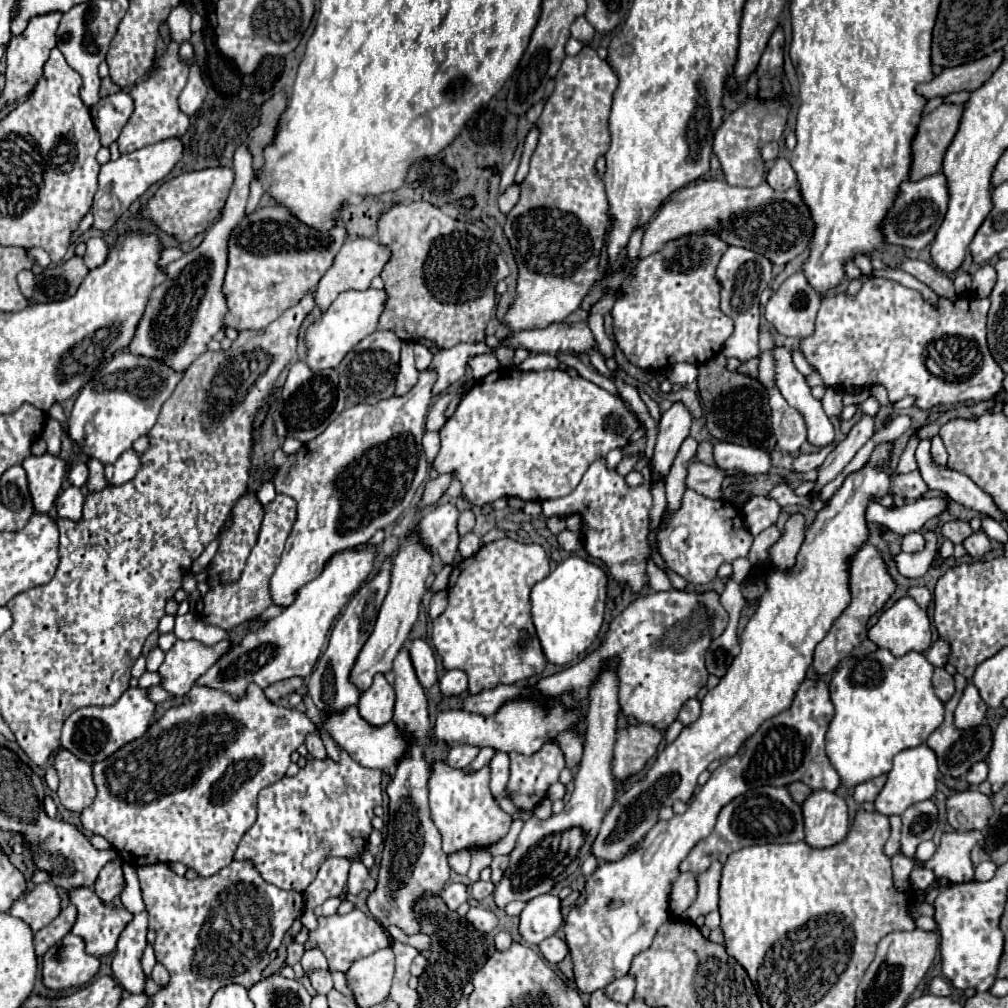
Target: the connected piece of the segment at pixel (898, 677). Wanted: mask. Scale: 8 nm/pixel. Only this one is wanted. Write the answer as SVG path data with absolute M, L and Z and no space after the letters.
M878 649L864 657L848 657L840 663L830 683L830 697L836 713L826 733L826 753L846 787L854 787L872 777L886 775L892 769L892 759L896 753L926 743L930 733L940 727L944 717L944 703L936 695L932 675L934 665L926 659L924 653L918 651L894 657L888 649Z

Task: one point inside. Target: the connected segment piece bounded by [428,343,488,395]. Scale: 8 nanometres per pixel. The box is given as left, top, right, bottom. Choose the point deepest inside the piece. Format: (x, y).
(449, 365)

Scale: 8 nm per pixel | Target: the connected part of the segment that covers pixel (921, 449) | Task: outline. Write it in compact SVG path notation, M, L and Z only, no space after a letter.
M928 439L918 443L916 461L918 461L918 471L930 489L940 489L946 495L950 495L954 501L958 501L960 505L970 507L978 513L986 513L992 519L998 519L998 521L1004 519L1002 511L994 507L994 501L990 499L990 495L986 495L970 477L950 467L942 467L932 459Z

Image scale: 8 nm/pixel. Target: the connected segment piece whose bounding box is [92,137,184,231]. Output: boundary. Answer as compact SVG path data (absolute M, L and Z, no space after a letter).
M170 137L166 141L146 145L134 153L122 155L118 161L108 161L106 165L102 165L100 175L98 175L98 191L94 195L94 205L92 205L92 213L94 213L92 227L100 231L110 229L116 223L116 217L120 217L134 199L138 199L152 183L162 181L176 167L182 155L184 155L182 139Z

